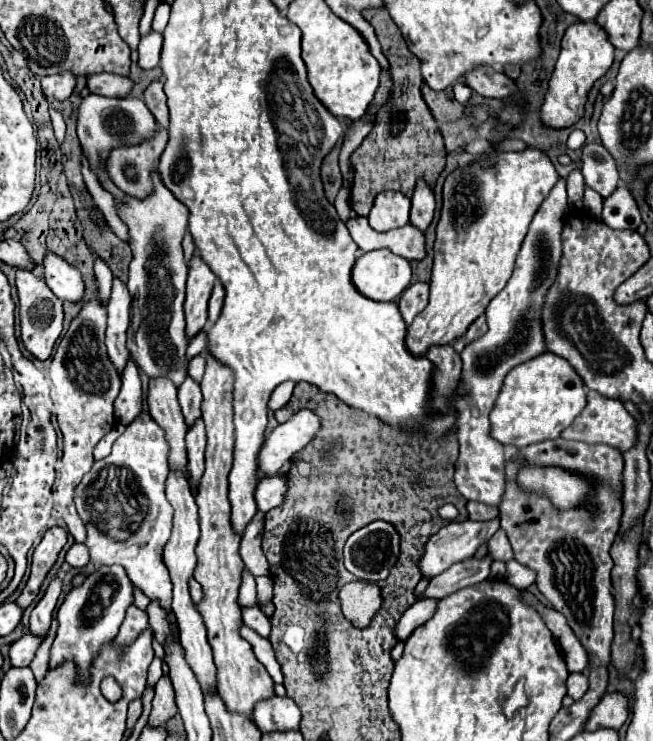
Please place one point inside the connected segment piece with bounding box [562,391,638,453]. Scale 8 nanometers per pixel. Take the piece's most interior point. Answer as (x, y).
(604, 420)

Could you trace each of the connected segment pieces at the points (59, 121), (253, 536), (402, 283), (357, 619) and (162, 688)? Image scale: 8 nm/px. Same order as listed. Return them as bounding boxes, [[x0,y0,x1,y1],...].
[[50,109,66,145],[240,513,268,577],[352,249,410,301],[340,581,382,627],[150,675,178,725]]

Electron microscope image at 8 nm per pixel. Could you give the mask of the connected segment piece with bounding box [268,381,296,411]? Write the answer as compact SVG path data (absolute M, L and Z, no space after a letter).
M284 381L284 383L280 383L274 391L272 391L272 395L270 395L270 403L268 403L268 407L270 409L280 409L280 407L284 407L288 401L290 401L290 397L292 397L292 389L294 389L294 381Z

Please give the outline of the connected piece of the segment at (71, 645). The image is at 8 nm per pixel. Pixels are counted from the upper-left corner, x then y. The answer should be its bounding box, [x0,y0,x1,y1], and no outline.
[48,565,132,685]

